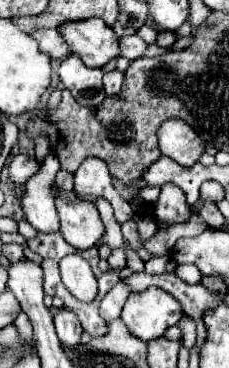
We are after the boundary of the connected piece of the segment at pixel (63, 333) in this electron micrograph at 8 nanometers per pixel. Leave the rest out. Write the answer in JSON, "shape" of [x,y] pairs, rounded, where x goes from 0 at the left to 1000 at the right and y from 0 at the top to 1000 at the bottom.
{"shape":[[[271,837],[245,859],[236,859],[236,886],[245,886],[245,908],[262,918],[262,929],[297,946],[332,946],[349,935],[349,908],[358,908],[358,886],[341,880],[341,864]]]}

